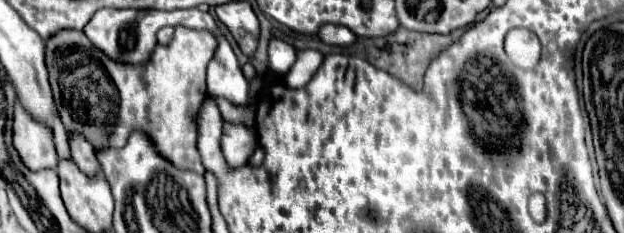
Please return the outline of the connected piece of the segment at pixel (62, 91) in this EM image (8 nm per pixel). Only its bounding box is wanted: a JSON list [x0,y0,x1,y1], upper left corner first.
[46,27,218,175]

